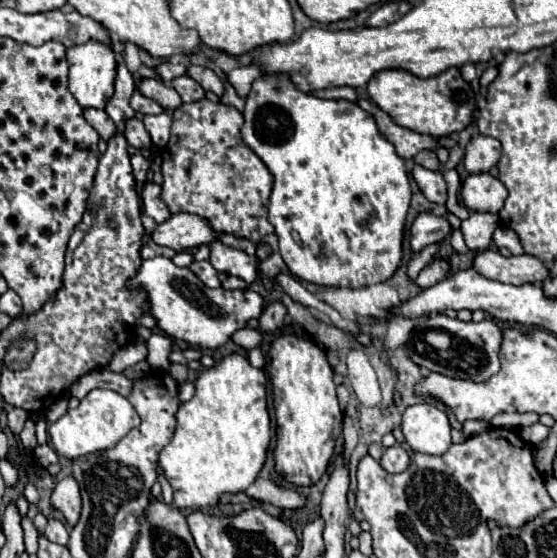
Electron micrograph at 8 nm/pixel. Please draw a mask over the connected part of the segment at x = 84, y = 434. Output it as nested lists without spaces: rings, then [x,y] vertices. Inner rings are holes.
[[[93,389],[81,399],[79,407],[69,409],[65,417],[49,425],[49,437],[51,437],[51,443],[57,455],[75,459],[81,455],[89,455],[89,453],[115,447],[119,439],[125,437],[137,425],[139,425],[139,415],[135,407],[123,395],[109,391],[109,389]]]

